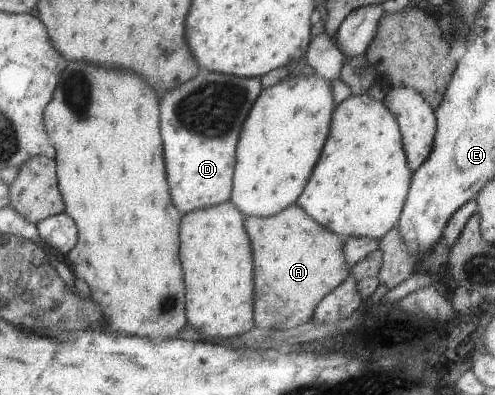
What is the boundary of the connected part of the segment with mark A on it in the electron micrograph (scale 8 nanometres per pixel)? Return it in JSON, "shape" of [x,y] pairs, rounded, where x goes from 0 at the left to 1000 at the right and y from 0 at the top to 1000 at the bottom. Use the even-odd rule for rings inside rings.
{"shape":[[[598,511],[537,549],[497,547],[493,580],[501,600],[507,603],[511,734],[515,734],[515,744],[511,744],[515,749],[511,815],[523,830],[582,833],[620,815],[630,805],[636,772],[707,694],[709,673],[693,643],[699,600],[655,580],[626,547],[620,547],[620,539]]]}

